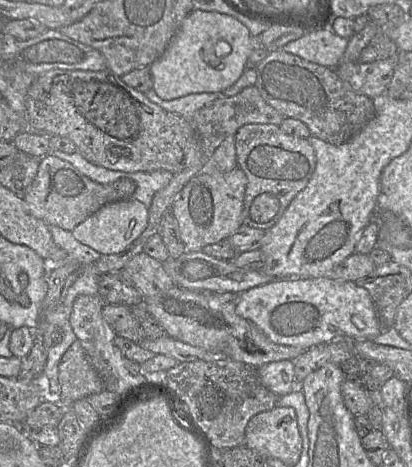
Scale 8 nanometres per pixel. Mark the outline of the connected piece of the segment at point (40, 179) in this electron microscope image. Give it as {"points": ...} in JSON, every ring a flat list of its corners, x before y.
{"points":[[46,155,40,158,37,175,22,197,29,213,48,226,59,226,72,231,104,205,131,198,136,183,131,179,120,179,112,184,100,184,82,174,72,164,57,157]]}

